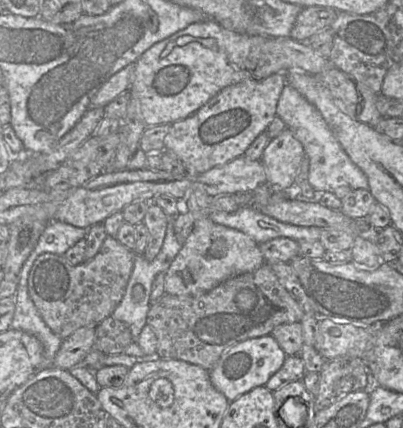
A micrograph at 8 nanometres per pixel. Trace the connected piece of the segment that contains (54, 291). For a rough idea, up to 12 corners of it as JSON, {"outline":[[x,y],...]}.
{"outline":[[111,236],[91,260],[41,254],[29,295],[65,339],[125,294],[135,257]]}

